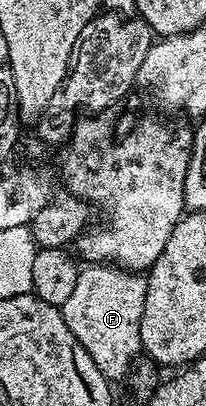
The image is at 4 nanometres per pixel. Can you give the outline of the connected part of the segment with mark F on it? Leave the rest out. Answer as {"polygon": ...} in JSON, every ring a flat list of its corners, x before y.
{"polygon":[[91,264,84,267,77,278,77,287,69,302,61,305,65,318,65,326,73,330,73,338,85,346,89,358,97,362,97,370,105,374,109,382,116,382,136,363,135,355,140,355,143,343,141,342,141,314,145,310,145,290,147,289,146,275,138,272,129,272,125,268,117,268,113,264]]}

